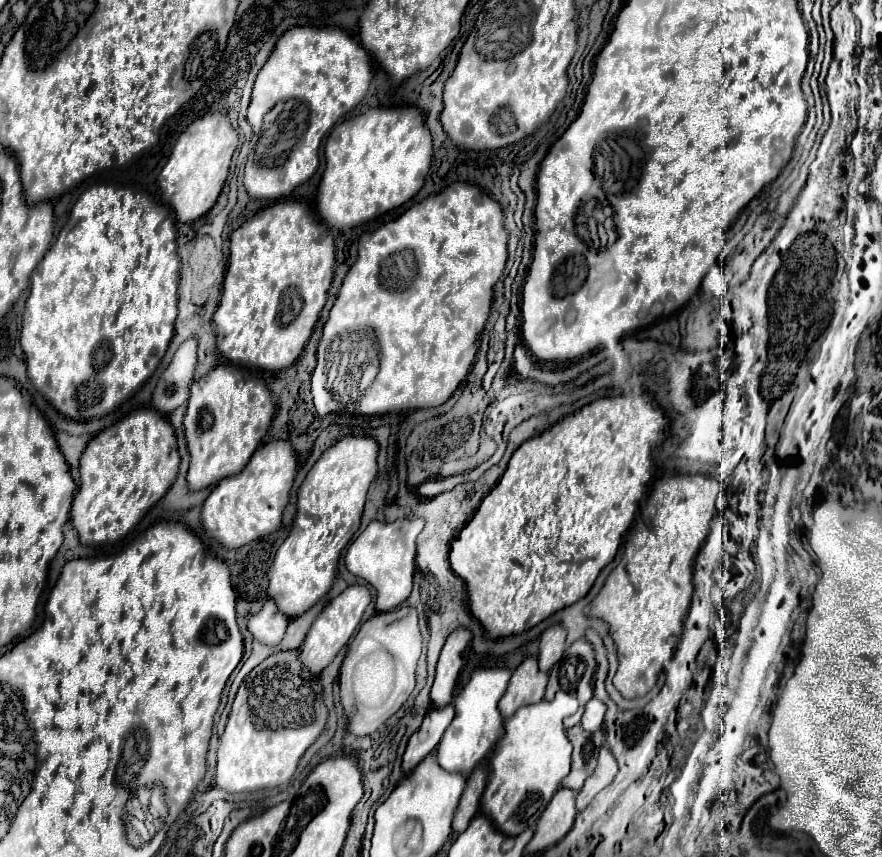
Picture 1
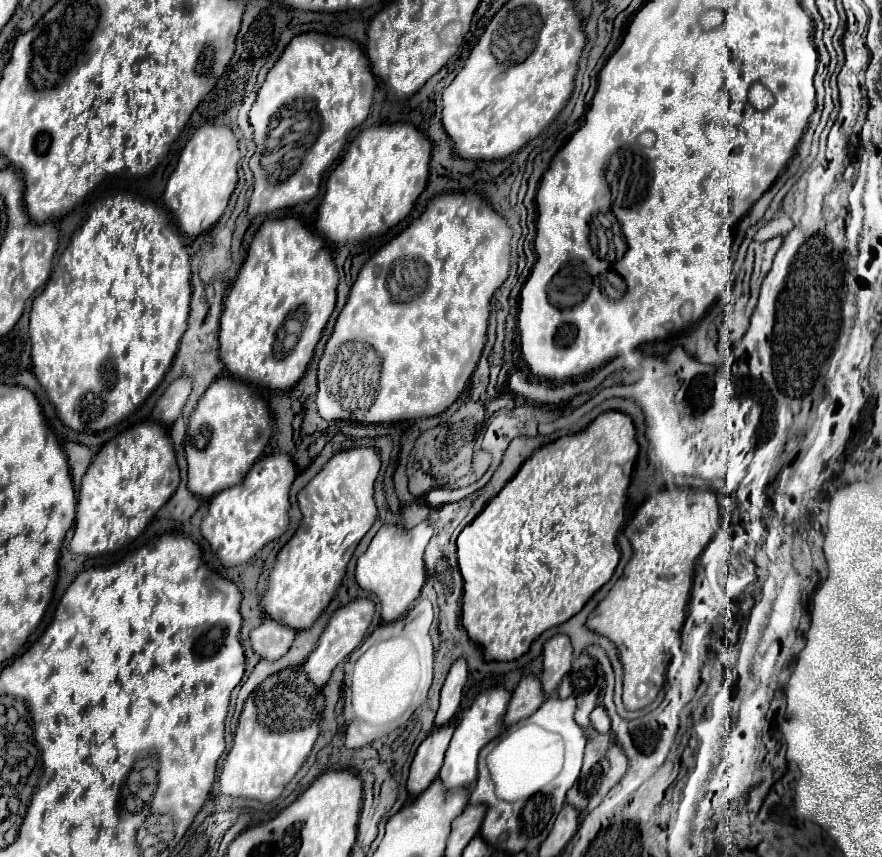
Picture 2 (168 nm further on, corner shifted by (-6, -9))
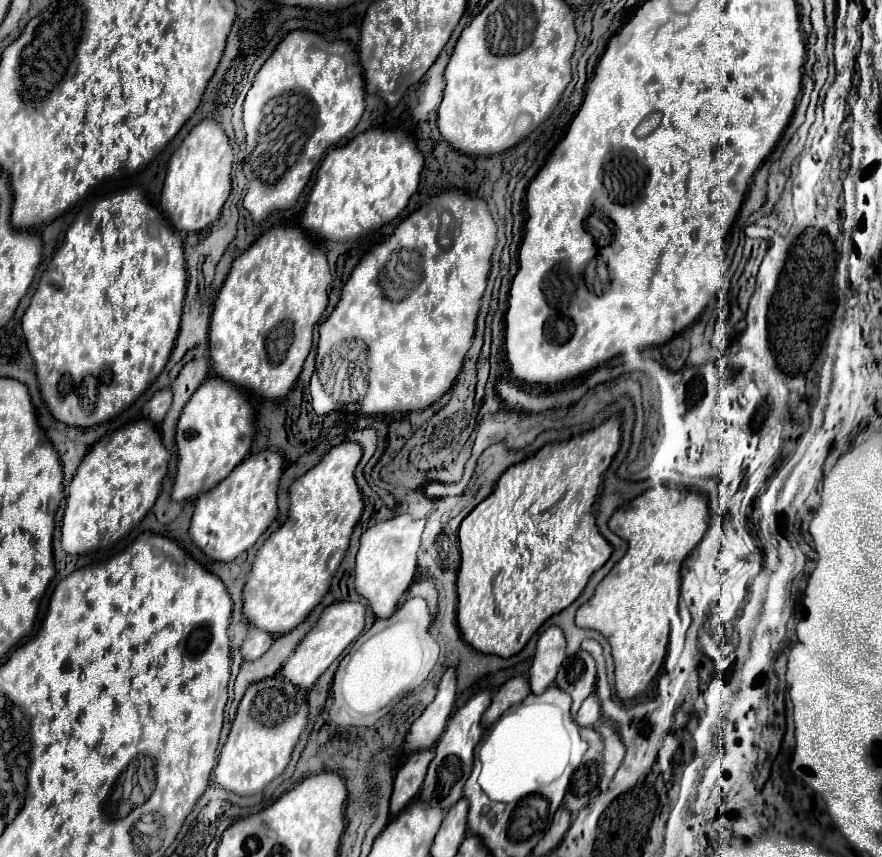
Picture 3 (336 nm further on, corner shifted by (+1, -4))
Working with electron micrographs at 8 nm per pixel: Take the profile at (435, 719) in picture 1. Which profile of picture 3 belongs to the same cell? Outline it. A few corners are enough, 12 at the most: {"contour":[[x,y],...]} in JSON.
{"contour":[[435,748],[415,750],[395,774],[391,816],[421,790]]}

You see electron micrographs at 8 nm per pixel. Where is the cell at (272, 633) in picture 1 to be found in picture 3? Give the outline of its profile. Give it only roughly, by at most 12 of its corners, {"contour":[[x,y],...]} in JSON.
{"contour":[[251,626],[243,644],[245,660],[257,660],[271,648],[273,634]]}

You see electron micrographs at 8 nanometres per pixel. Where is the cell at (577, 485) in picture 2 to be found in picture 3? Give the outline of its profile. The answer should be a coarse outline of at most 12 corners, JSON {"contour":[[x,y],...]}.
{"contour":[[619,418],[509,468],[459,526],[457,622],[511,658],[613,548]]}

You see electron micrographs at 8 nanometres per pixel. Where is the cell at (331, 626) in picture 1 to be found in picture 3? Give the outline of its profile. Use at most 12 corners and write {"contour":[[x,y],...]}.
{"contour":[[361,602],[327,606],[283,664],[301,688],[317,678],[365,626]]}

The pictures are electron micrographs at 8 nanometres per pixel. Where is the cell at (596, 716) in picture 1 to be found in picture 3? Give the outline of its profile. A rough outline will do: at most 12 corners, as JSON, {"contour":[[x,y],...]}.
{"contour":[[591,694],[579,708],[575,722],[595,726],[601,720],[601,704]]}

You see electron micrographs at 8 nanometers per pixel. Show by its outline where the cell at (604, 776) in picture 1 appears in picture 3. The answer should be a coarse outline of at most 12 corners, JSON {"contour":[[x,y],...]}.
{"contour":[[609,720],[597,728],[605,742],[603,780],[605,790],[623,762],[625,746]]}

